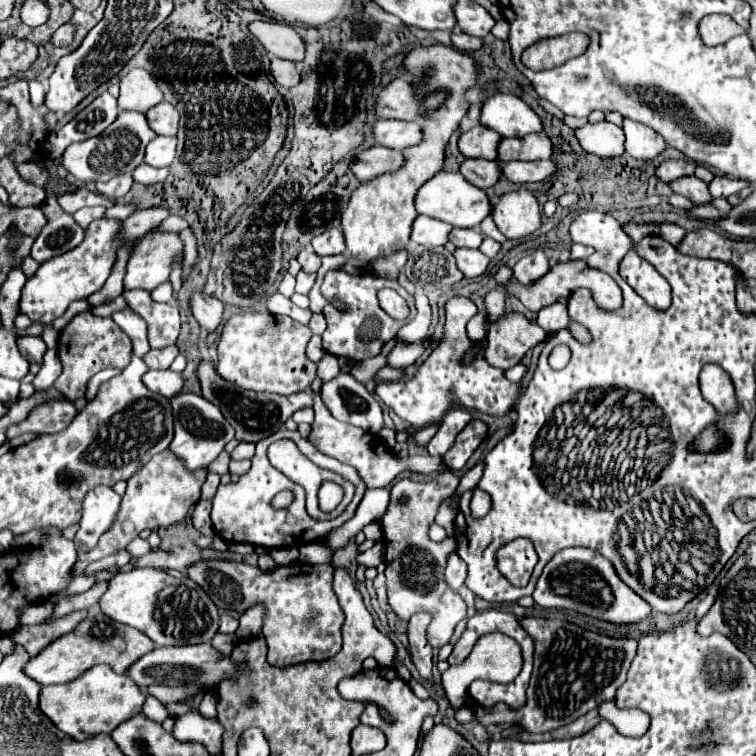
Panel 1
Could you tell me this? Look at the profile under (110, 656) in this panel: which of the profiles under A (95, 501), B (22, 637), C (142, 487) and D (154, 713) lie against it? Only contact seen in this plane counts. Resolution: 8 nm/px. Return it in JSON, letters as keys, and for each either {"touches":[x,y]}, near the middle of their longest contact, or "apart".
{"A":"apart","B":{"touches":[62,635]},"C":"apart","D":"apart"}

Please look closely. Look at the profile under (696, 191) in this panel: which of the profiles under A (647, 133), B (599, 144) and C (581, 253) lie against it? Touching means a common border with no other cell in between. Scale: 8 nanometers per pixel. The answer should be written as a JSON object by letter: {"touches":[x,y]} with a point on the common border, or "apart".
{"A":"apart","B":"apart","C":"apart"}

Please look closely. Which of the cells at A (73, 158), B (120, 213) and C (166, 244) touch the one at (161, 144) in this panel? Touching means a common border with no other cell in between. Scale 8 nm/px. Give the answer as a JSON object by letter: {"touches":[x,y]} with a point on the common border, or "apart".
{"A":{"touches":[146,147]},"B":"apart","C":"apart"}

